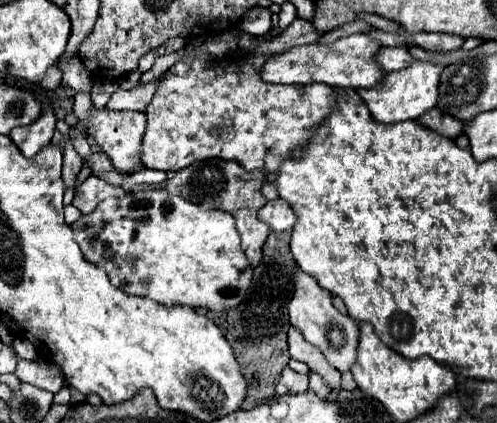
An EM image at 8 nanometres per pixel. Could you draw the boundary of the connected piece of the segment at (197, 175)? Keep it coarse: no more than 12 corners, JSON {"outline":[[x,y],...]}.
{"outline":[[234,160],[178,170],[164,188],[204,208],[230,212],[252,268],[268,226],[258,210],[266,172]]}

